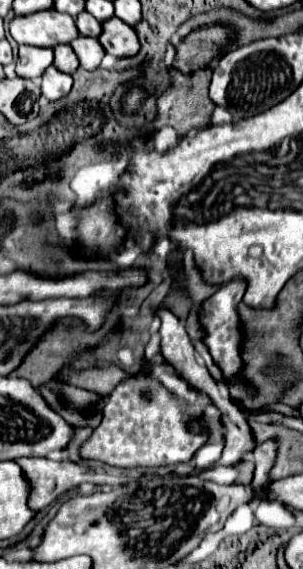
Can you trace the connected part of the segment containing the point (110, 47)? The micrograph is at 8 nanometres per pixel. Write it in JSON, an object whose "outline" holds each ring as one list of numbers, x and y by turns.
{"outline":[[115,17,103,23,103,33,99,41,103,49,113,57,133,57,139,53,139,39,135,29,127,27,127,23]]}

